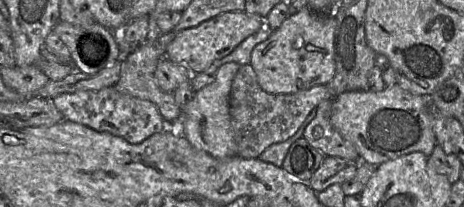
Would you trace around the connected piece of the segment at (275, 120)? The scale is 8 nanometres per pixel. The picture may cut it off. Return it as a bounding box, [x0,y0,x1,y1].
[229,65,333,158]

